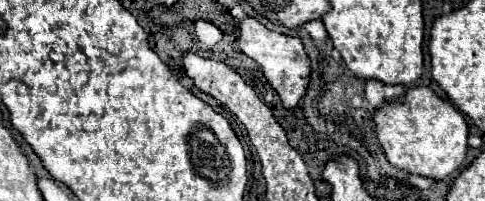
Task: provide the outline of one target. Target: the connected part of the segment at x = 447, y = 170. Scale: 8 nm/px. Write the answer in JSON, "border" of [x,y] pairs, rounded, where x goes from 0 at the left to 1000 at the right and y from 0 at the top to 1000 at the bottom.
{"border":[[[880,428],[843,438],[823,498],[790,517],[773,557],[773,667],[798,796],[839,866],[913,896],[946,846],[963,786],[967,627],[955,567]]]}

